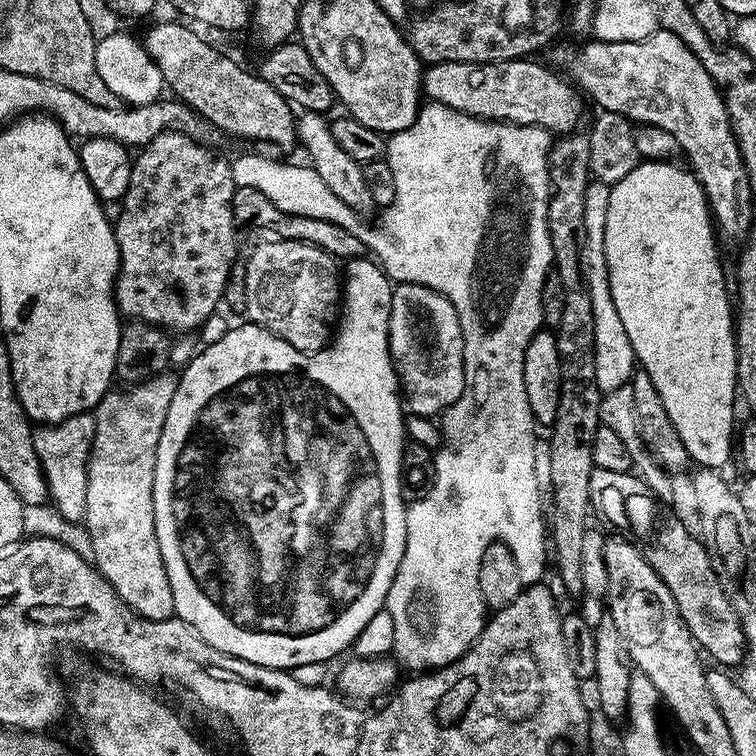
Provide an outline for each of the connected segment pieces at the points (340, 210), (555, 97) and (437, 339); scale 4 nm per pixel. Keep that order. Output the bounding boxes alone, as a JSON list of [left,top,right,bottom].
[[231,156,354,226],[422,58,581,134],[388,283,464,417]]

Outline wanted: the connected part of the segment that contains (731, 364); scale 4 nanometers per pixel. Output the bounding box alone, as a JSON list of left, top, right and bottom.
[604,162,738,470]

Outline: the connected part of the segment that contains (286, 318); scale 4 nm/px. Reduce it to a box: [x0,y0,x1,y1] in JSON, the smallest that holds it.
[244,240,342,354]

